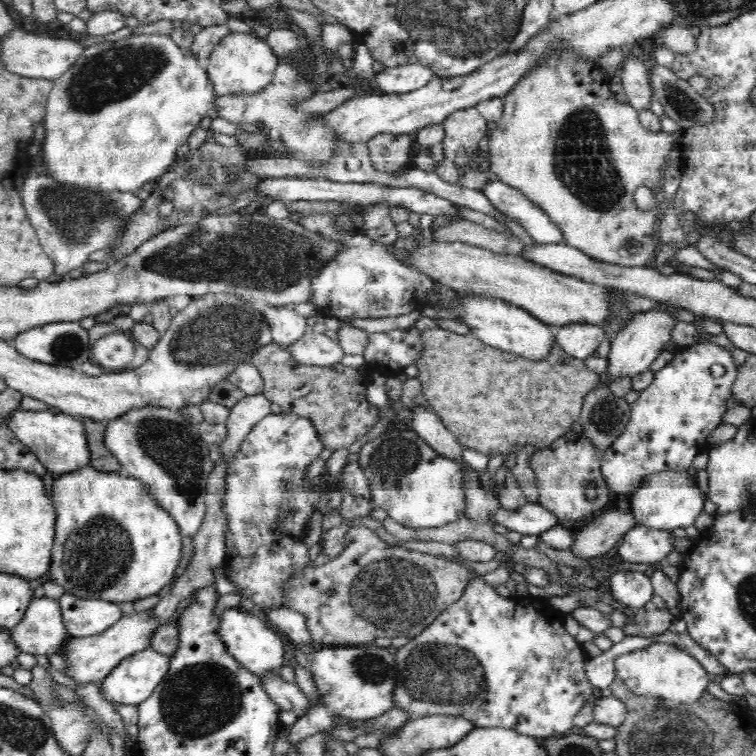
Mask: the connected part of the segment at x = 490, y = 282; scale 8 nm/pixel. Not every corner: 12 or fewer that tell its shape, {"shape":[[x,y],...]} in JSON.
{"shape":[[454,241],[410,267],[554,326],[609,317],[604,286]]}

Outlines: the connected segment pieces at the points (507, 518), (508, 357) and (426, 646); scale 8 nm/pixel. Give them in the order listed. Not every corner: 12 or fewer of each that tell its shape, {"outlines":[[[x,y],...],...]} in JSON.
{"outlines":[[[540,503],[496,508],[491,522],[523,535],[539,535],[561,524]],[[434,327],[421,392],[459,446],[550,448],[601,378]],[[477,576],[394,707],[537,740],[596,692],[560,606]]]}

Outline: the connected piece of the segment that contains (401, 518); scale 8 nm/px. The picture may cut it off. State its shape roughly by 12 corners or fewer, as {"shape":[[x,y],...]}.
{"shape":[[414,430],[367,441],[374,506],[410,528],[466,516],[464,463]]}

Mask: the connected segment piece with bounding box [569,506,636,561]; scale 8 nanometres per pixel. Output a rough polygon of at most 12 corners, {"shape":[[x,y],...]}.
{"shape":[[609,506],[576,533],[570,552],[594,561],[636,524]]}

